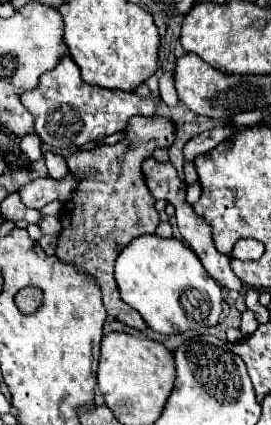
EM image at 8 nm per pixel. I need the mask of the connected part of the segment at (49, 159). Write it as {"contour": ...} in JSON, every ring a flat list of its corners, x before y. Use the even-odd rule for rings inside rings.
{"contour":[[44,152,44,162,48,166,48,174,52,178,62,178,68,172,68,164,64,164,64,156,58,156,54,152]]}

